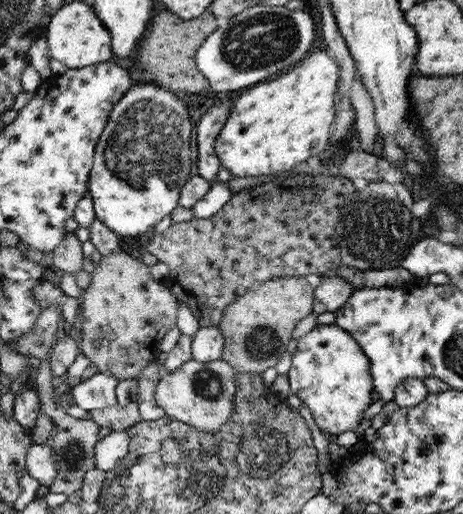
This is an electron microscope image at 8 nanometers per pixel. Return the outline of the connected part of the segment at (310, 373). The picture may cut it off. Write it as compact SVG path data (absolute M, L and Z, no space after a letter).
M318 325L306 336L297 339L297 348L291 356L291 367L287 372L291 394L294 394L302 400L310 415L310 419L316 422L316 426L321 432L330 434L340 434L346 431L355 431L372 404L372 376L370 376L371 361L363 352L362 346L350 333L340 329L335 325Z

